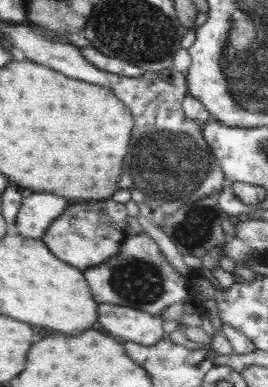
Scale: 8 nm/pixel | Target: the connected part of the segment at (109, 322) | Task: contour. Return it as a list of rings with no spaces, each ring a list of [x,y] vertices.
[[[115,304],[98,305],[97,327],[120,341],[151,346],[165,334],[161,316]]]

